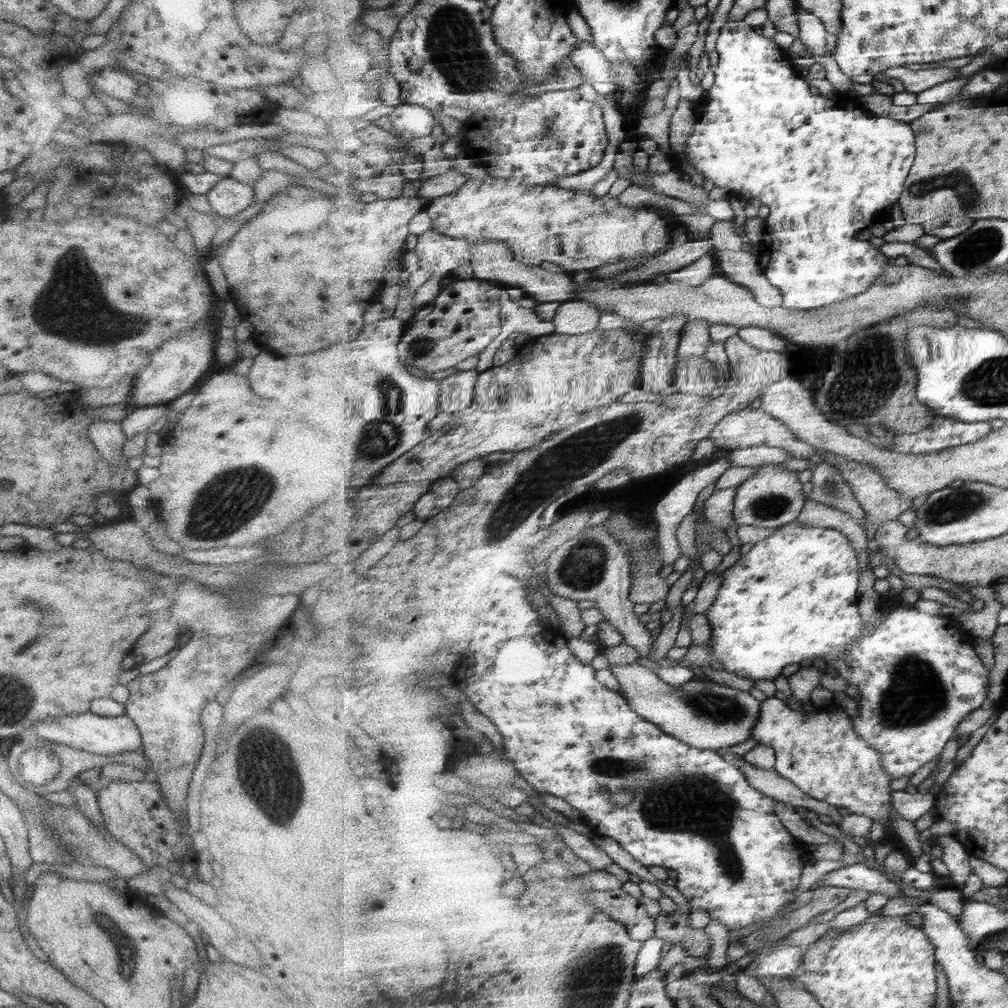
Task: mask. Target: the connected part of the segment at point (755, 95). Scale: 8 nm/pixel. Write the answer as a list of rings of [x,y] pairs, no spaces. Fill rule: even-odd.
[[[747,20],[729,22],[720,29],[720,34],[716,43],[719,60],[715,69],[714,83],[707,90],[702,105],[695,110],[695,131],[687,139],[687,149],[685,149],[685,160],[691,162],[693,168],[703,172],[707,180],[713,182],[714,186],[727,188],[730,195],[745,196],[747,200],[757,198],[761,204],[770,209],[770,218],[765,221],[765,243],[760,255],[760,264],[763,273],[769,278],[773,286],[783,292],[782,306],[790,309],[810,311],[825,307],[827,305],[839,303],[845,299],[855,297],[869,289],[871,284],[882,276],[883,270],[893,264],[893,259],[883,256],[880,248],[871,246],[868,240],[857,240],[860,230],[869,229],[875,222],[885,216],[893,204],[899,203],[903,191],[905,191],[907,177],[917,158],[916,136],[914,128],[910,123],[893,120],[891,117],[875,116],[871,112],[858,106],[851,98],[847,101],[837,103],[833,96],[831,99],[823,95],[813,95],[809,90],[807,80],[799,78],[792,62],[787,62],[779,46],[763,36]]]

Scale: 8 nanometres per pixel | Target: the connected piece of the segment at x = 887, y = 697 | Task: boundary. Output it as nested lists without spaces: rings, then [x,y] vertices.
[[[793,520],[767,540],[753,545],[729,568],[720,573],[721,586],[713,604],[703,615],[711,626],[708,646],[726,672],[751,681],[775,680],[789,664],[822,657],[850,686],[860,691],[859,717],[854,724],[859,735],[882,754],[891,780],[912,776],[945,750],[959,724],[971,712],[989,704],[989,671],[975,652],[973,638],[959,628],[956,620],[919,613],[895,597],[880,600],[882,622],[873,632],[862,634],[859,612],[859,560],[851,540],[839,530],[805,526]]]

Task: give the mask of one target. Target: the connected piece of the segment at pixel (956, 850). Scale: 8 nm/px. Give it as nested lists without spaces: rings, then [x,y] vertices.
[[[953,834],[935,837],[932,845],[940,845],[943,850],[942,862],[948,867],[950,877],[954,881],[956,889],[965,888],[965,882],[971,878],[972,869],[968,851],[956,840]]]

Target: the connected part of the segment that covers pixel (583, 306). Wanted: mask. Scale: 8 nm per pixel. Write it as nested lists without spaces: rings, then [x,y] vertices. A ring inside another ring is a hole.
[[[573,299],[561,304],[552,321],[557,334],[579,335],[595,332],[601,317],[602,314],[593,303]]]

